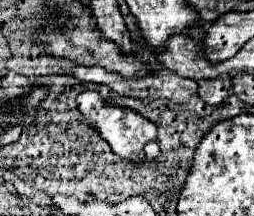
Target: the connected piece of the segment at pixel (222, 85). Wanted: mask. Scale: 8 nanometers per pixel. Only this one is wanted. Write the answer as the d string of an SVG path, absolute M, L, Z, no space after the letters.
M221 75L217 79L199 81L199 97L207 101L209 105L223 103L229 97L229 89L231 89L231 77L227 75Z

